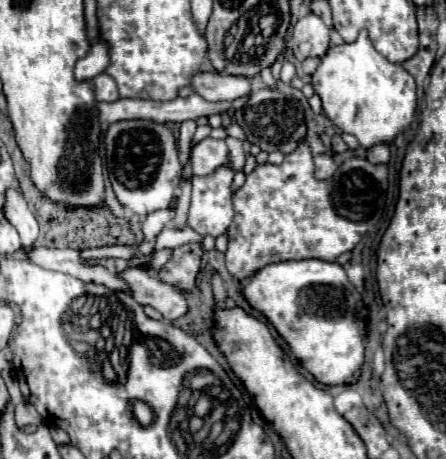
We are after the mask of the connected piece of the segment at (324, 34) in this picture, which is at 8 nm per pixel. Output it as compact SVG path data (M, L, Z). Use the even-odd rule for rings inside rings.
M307 13L295 23L289 49L299 61L307 57L323 57L329 49L329 29L315 13Z

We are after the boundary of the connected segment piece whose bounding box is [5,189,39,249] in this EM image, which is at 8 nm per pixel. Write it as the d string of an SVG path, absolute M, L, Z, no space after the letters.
M15 189L7 191L7 205L5 205L5 217L9 219L9 223L17 229L19 237L21 237L21 245L27 249L31 247L37 237L39 237L39 225L35 215L29 211L25 199L21 193L17 193Z

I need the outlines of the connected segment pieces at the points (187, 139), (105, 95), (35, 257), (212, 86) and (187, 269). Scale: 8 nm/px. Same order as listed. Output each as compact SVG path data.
M183 121L181 129L179 129L179 159L185 165L187 157L189 157L189 145L191 145L191 137L195 133L195 121Z
M101 73L93 79L93 91L95 91L97 101L117 101L119 99L117 85L115 81L111 81L111 77L107 77L107 73Z
M35 247L29 253L29 261L45 267L45 269L53 269L53 271L61 271L61 273L69 273L73 277L79 277L81 281L95 281L101 285L107 285L109 289L123 289L127 291L127 283L119 281L119 277L111 271L107 271L105 267L99 265L87 265L79 253L75 249L47 249L47 247Z
M215 71L199 73L191 79L193 89L207 101L235 101L251 95L251 83L245 77L223 77Z
M197 243L177 247L173 257L159 271L159 279L169 285L179 285L183 289L191 289L199 269L201 269L201 255L203 255L203 251Z

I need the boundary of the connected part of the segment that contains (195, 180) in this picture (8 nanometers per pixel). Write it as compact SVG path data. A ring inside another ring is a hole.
M229 167L217 169L207 177L191 177L193 195L187 225L199 235L219 237L233 221L233 203L229 185L233 181Z

